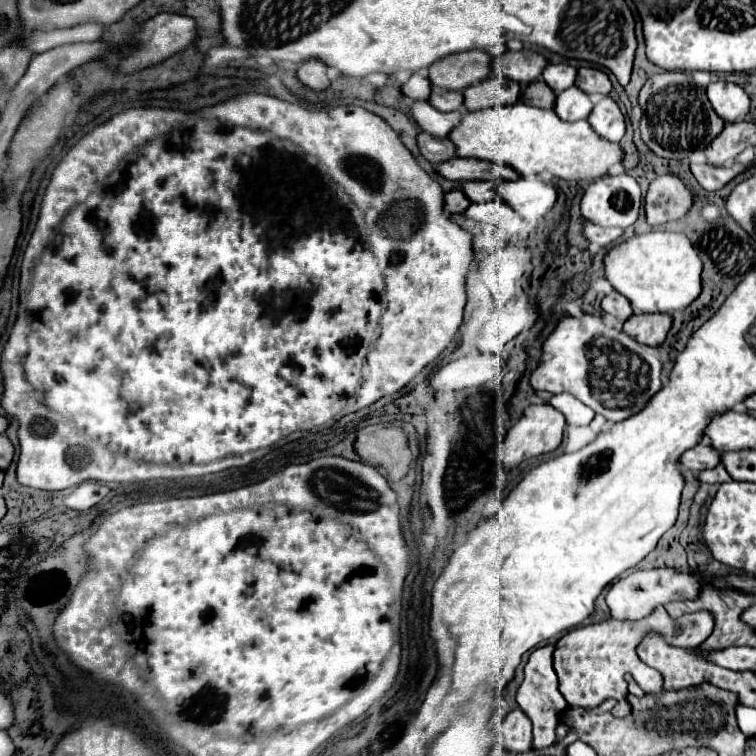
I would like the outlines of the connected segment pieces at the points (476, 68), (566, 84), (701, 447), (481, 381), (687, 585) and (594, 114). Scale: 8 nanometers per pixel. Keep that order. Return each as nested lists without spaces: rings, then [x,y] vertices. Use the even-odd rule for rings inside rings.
[[[481,49],[453,53],[429,67],[429,81],[447,91],[465,91],[489,75],[491,61],[493,57]]]
[[[549,63],[543,69],[543,81],[553,89],[555,95],[559,95],[563,89],[569,89],[575,85],[575,77],[577,77],[577,67],[567,65],[567,63]]]
[[[699,443],[695,445],[693,449],[685,451],[681,455],[681,461],[679,461],[683,467],[687,467],[689,471],[697,473],[697,471],[703,471],[703,469],[713,469],[719,465],[719,453],[715,449],[711,449],[711,445],[707,443]]]
[[[455,352],[451,353],[452,360],[431,377],[431,389],[435,391],[459,391],[467,387],[485,385],[499,373],[507,361],[501,355],[478,355],[458,359]]]
[[[661,567],[661,569],[647,569],[647,571],[633,571],[623,579],[617,579],[609,593],[607,593],[607,605],[611,619],[627,619],[627,621],[639,621],[653,613],[655,607],[667,605],[671,601],[685,601],[685,599],[697,599],[701,589],[699,575],[693,571],[673,569],[673,567]]]
[[[605,97],[603,101],[599,101],[593,107],[593,111],[591,111],[587,121],[593,127],[593,131],[599,137],[607,139],[607,141],[617,143],[625,135],[625,127],[627,127],[625,115],[621,113],[619,105],[613,99],[609,99],[609,97]]]

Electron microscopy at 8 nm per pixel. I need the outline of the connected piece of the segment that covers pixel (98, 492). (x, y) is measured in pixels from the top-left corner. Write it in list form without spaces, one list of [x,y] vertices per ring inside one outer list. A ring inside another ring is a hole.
[[[87,481],[87,483],[81,483],[69,497],[65,497],[65,507],[73,511],[87,511],[93,505],[97,505],[107,493],[109,493],[107,485]]]

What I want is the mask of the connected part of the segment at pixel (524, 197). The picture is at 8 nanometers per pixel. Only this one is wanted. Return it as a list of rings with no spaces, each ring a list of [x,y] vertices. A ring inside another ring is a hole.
[[[525,177],[505,181],[505,205],[509,205],[517,215],[525,219],[541,221],[553,207],[555,199],[557,193],[549,183],[529,181]]]

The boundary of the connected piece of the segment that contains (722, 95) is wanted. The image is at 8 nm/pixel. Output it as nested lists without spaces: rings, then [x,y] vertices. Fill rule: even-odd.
[[[715,81],[707,85],[707,97],[715,113],[725,121],[745,119],[749,111],[749,95],[735,83]]]

